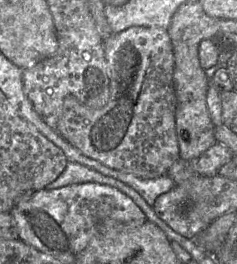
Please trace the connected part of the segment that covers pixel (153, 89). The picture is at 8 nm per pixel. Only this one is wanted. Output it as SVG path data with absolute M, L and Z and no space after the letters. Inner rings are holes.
M132 26L104 40L109 97L104 106L89 108L73 95L65 97L56 130L72 146L102 164L142 178L165 175L179 158L175 127L174 56L167 28Z

